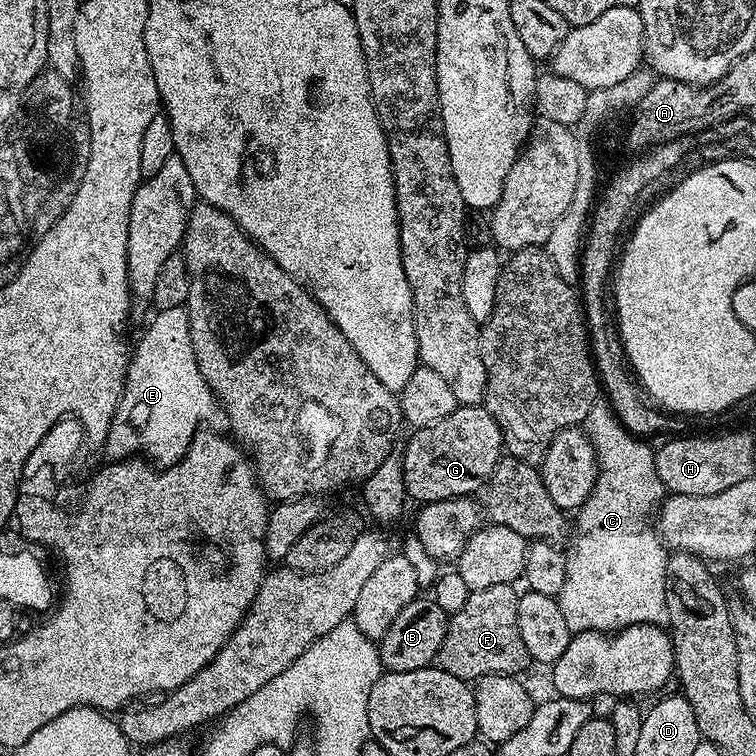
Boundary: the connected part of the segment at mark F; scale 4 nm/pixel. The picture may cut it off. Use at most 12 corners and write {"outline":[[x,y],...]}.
{"outline":[[517,589],[469,591],[438,666],[454,678],[520,674]]}

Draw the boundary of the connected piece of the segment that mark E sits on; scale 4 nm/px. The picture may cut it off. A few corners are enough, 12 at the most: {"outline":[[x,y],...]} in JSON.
{"outline":[[188,309],[134,344],[106,441],[169,468],[218,412]]}

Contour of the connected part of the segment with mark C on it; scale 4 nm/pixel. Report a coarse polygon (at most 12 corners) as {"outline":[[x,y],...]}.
{"outline":[[606,402],[559,594],[572,633],[667,625],[656,453]]}

